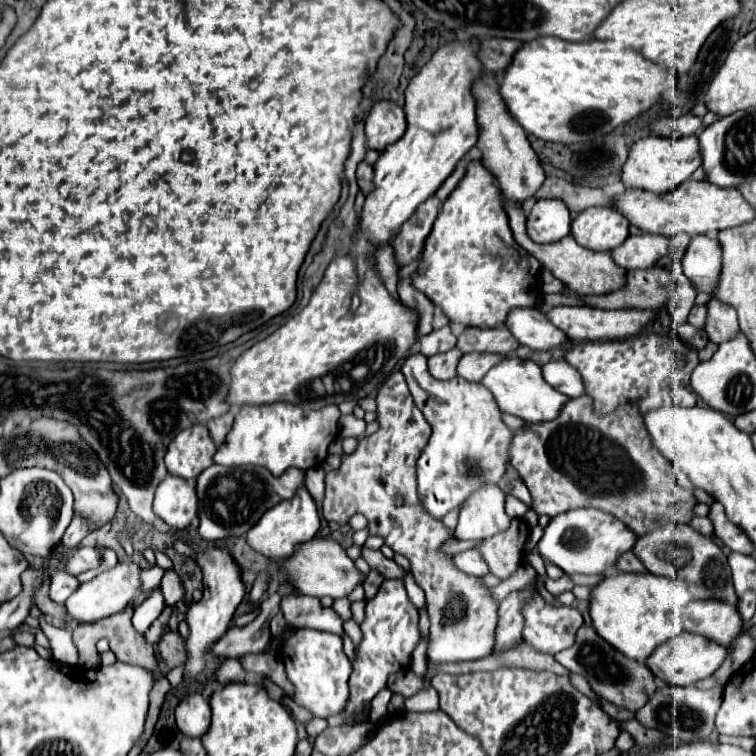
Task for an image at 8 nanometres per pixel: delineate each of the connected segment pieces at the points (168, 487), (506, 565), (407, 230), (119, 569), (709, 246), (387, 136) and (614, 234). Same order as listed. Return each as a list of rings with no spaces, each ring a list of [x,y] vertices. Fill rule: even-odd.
[[[168,474],[156,488],[154,512],[176,530],[184,530],[196,518],[196,488],[184,478]]]
[[[512,520],[506,532],[500,532],[480,544],[480,552],[490,566],[490,574],[506,580],[510,574],[516,572],[528,532],[530,528],[524,520]]]
[[[430,196],[426,202],[422,202],[416,208],[416,214],[412,214],[408,222],[404,222],[404,226],[400,228],[400,234],[396,234],[392,242],[394,256],[400,266],[406,266],[424,250],[426,236],[432,230],[438,210],[440,210],[440,200],[436,196]]]
[[[118,562],[114,568],[100,572],[90,582],[80,584],[80,588],[66,600],[68,614],[78,624],[84,624],[84,622],[96,622],[96,620],[108,618],[108,616],[112,616],[112,614],[116,614],[116,612],[132,606],[138,600],[138,596],[142,594],[140,592],[140,588],[142,588],[140,570],[142,568],[138,564],[134,564],[134,562]]]
[[[694,236],[684,254],[682,266],[696,292],[714,294],[722,270],[720,242],[708,236]]]
[[[376,102],[366,118],[366,140],[368,148],[384,152],[388,144],[396,142],[406,130],[404,110],[394,102]]]
[[[608,206],[590,208],[574,216],[570,234],[588,250],[610,252],[628,238],[628,220]]]

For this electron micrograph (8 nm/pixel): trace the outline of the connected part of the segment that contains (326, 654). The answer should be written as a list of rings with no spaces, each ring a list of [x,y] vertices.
[[[298,628],[280,646],[280,658],[284,662],[288,680],[296,686],[296,702],[300,706],[308,708],[318,718],[330,718],[332,714],[340,714],[340,710],[344,710],[344,702],[348,702],[348,678],[352,674],[352,664],[348,662],[346,654],[342,650],[342,638],[340,636],[330,634],[330,632],[322,632],[322,630]]]

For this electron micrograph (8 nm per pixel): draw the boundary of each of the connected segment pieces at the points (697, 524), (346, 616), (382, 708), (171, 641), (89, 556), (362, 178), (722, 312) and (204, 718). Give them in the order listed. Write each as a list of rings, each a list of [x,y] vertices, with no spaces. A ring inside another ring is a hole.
[[[696,516],[690,524],[692,524],[694,530],[698,530],[698,532],[702,532],[702,534],[706,534],[706,536],[712,536],[712,534],[714,534],[714,526],[712,526],[712,522],[710,522],[708,518]]]
[[[340,598],[340,600],[334,600],[334,612],[342,618],[342,620],[350,620],[352,618],[352,612],[350,612],[350,600],[348,598]]]
[[[388,688],[380,690],[380,694],[376,694],[376,698],[372,698],[372,710],[370,710],[370,722],[378,724],[386,714],[388,714],[388,702],[390,702],[392,692]]]
[[[166,632],[166,636],[160,642],[160,652],[164,654],[164,660],[170,668],[176,668],[178,664],[182,664],[186,660],[186,652],[184,652],[184,642],[182,636],[178,632]]]
[[[74,548],[74,552],[68,556],[66,570],[74,576],[80,572],[92,570],[100,566],[100,550],[98,548]]]
[[[362,162],[362,164],[358,166],[356,176],[358,176],[358,184],[360,184],[360,188],[362,188],[364,196],[368,196],[368,194],[374,190],[374,182],[372,182],[374,174],[372,174],[372,172],[374,172],[374,170],[372,170],[366,162]]]
[[[712,298],[708,302],[708,322],[706,322],[704,330],[714,344],[728,342],[728,338],[732,338],[740,332],[736,310],[732,306]]]
[[[200,694],[186,696],[174,710],[178,730],[184,736],[200,738],[210,728],[210,704]]]

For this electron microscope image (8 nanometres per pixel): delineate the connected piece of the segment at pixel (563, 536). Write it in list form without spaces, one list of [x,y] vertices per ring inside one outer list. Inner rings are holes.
[[[580,508],[558,514],[548,522],[542,540],[538,542],[538,552],[552,564],[560,566],[566,574],[604,574],[606,570],[612,570],[618,558],[634,546],[636,538],[638,536],[618,518],[612,518],[612,514],[596,508]]]

